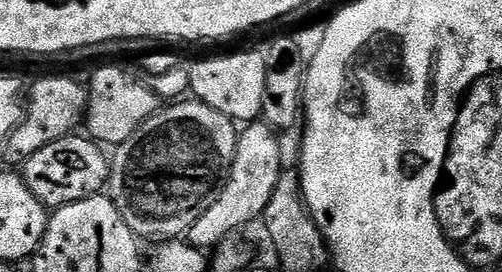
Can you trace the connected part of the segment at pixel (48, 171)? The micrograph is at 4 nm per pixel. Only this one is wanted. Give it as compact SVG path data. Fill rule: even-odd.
M78 136L61 137L56 139L56 143L48 143L48 147L40 147L40 151L27 157L21 166L20 176L32 195L36 195L36 199L51 210L101 194L107 188L111 167L107 154L105 157L101 153L103 150L89 136Z

